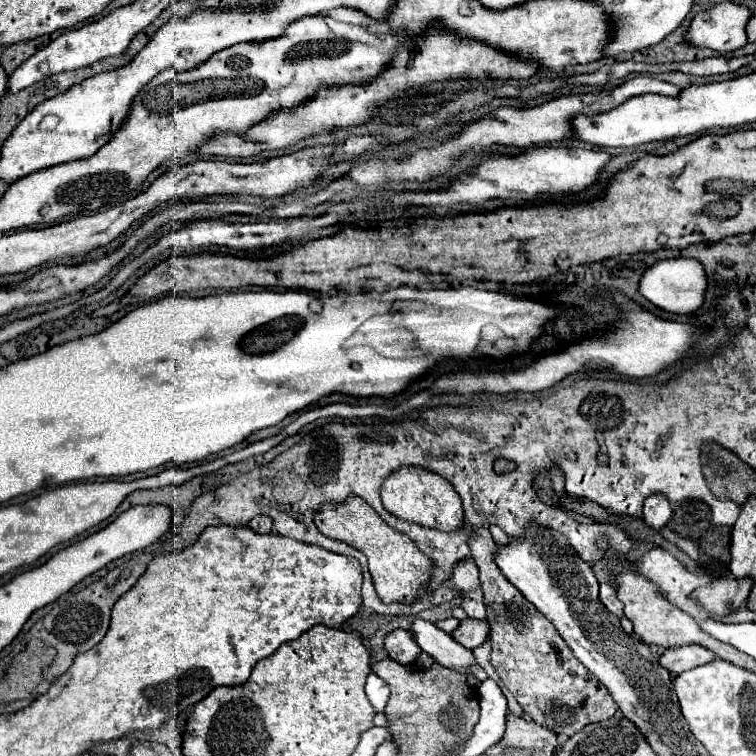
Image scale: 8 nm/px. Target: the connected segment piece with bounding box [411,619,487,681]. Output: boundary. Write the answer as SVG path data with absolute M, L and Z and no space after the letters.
M415 619L411 625L411 633L419 649L429 657L433 657L433 661L437 661L439 665L461 673L473 673L479 681L487 679L487 673L477 665L473 653L437 625L425 619Z

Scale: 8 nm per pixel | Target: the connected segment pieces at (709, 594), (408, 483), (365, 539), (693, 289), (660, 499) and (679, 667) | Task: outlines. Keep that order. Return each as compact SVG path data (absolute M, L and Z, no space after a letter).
M719 577L713 579L709 585L699 587L693 593L693 599L697 599L707 611L717 613L717 615L729 615L731 611L737 611L739 607L745 605L749 591L753 587L751 577Z
M405 465L393 471L393 475L385 479L385 485L381 485L381 501L389 513L409 523L417 523L439 531L455 531L463 525L465 513L463 513L461 497L457 495L453 485L445 477L431 473L429 469L423 467Z
M351 495L343 503L321 505L319 511L315 513L315 525L323 535L345 541L367 557L375 591L385 603L391 603L391 601L411 603L429 593L427 581L431 575L431 561L427 559L427 555L423 555L407 535L389 527L381 519L381 515L375 513L369 507L369 503L365 503L365 499Z
M665 259L655 263L645 271L639 283L639 293L663 311L689 315L703 303L703 293L707 289L707 277L703 265L697 259Z
M655 493L645 499L643 519L653 529L661 529L671 519L671 505L663 493Z
M685 645L685 647L671 647L671 649L667 649L661 655L659 663L667 671L679 675L679 673L689 671L693 667L705 665L705 663L709 663L713 659L715 659L715 653L711 653L709 649L705 649L701 645Z

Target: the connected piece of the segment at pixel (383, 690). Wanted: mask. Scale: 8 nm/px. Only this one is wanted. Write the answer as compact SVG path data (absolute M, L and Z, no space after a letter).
M369 673L367 683L365 683L365 693L376 713L382 712L383 709L385 709L387 699L389 699L389 687L387 687L387 683L385 683L383 679L379 679L375 673Z

